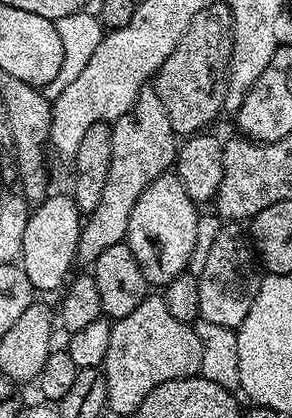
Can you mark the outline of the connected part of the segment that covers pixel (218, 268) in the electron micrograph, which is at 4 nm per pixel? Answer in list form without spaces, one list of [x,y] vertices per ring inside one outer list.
[[[237,222],[222,223],[221,232],[207,257],[207,266],[199,269],[197,276],[200,319],[234,330],[241,325],[243,318],[247,318],[247,310],[251,310],[263,279],[254,246],[250,237],[244,231],[241,233],[241,228]]]

